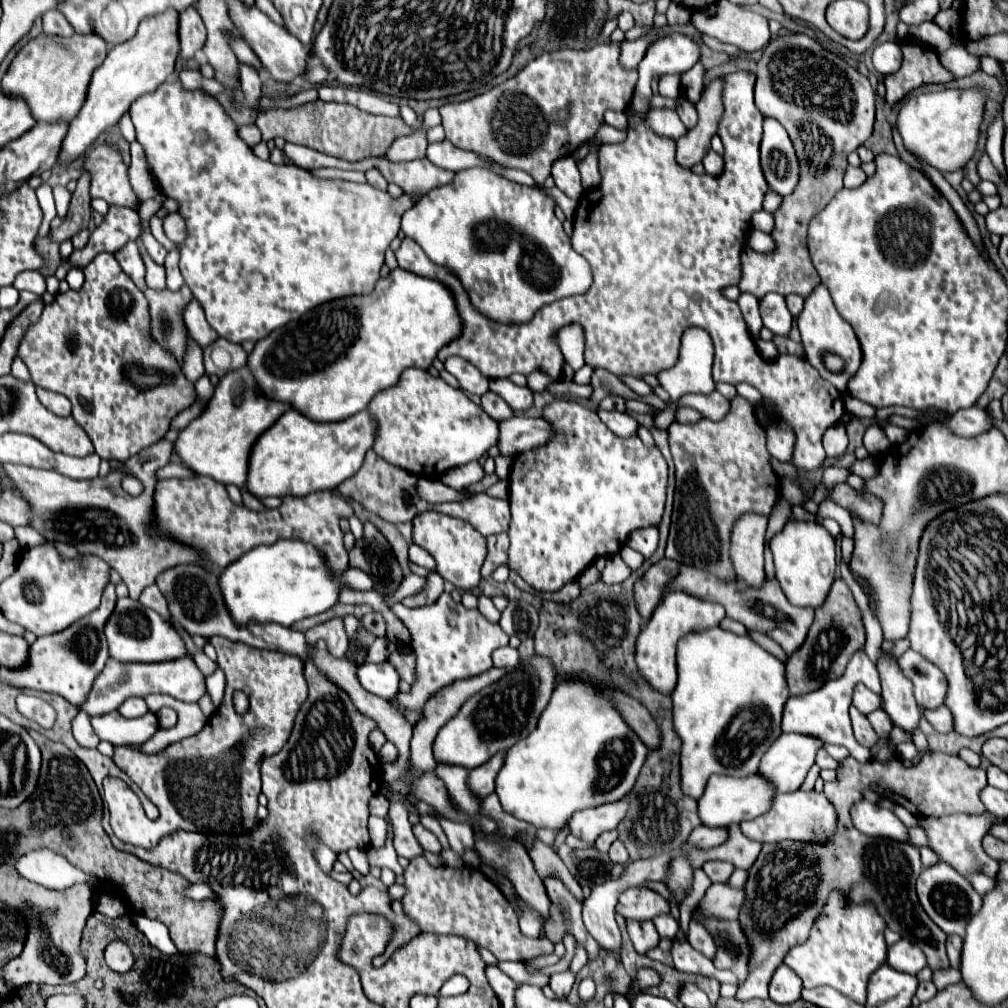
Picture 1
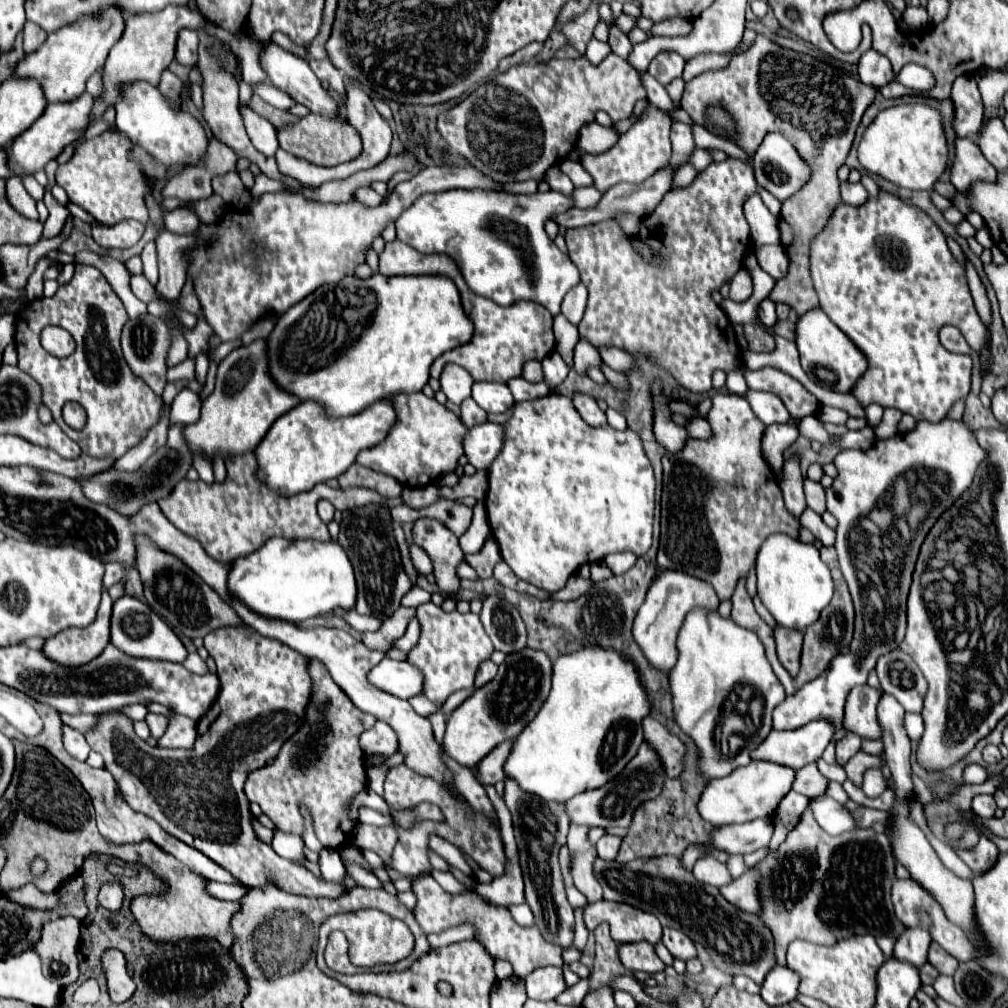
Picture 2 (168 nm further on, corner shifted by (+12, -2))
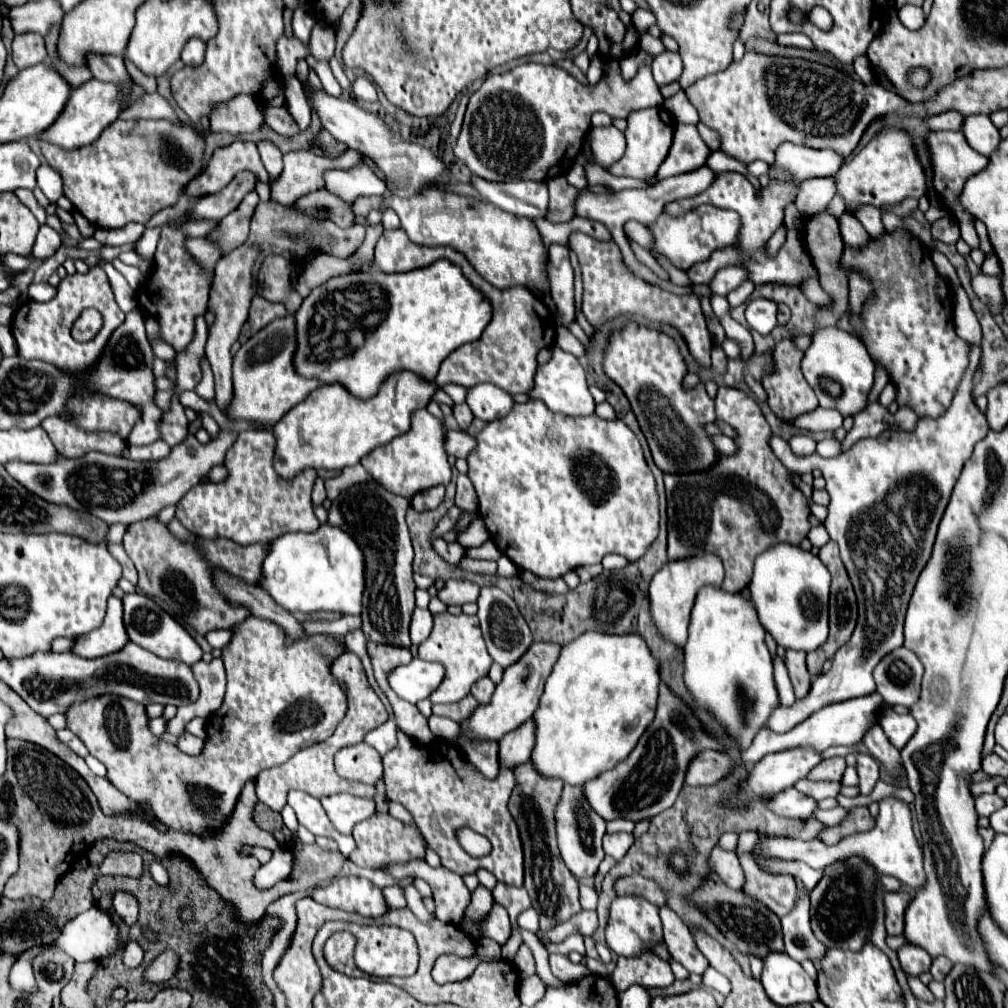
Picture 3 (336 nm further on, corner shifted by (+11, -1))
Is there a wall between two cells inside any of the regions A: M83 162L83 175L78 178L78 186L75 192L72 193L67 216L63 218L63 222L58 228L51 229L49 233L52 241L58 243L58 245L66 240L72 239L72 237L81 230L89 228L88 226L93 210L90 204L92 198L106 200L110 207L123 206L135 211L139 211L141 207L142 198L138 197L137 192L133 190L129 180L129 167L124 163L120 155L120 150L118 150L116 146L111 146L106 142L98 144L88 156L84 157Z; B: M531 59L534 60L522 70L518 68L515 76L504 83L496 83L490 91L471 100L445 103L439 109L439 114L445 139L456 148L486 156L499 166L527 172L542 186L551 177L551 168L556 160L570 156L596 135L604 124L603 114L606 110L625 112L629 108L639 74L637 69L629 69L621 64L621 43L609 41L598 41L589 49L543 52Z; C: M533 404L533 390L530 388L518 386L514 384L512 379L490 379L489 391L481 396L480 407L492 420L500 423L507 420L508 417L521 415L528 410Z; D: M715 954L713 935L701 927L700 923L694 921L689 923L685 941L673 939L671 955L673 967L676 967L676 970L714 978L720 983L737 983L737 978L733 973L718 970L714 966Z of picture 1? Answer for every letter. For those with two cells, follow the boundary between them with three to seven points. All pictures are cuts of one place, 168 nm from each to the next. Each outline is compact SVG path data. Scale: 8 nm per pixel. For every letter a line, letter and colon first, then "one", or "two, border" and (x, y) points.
A: two, border (83, 173), (85, 172), (88, 175), (88, 193), (91, 198)
B: one
C: two, border (489, 391), (495, 393), (515, 414)
D: two, border (686, 939), (697, 951), (712, 959)

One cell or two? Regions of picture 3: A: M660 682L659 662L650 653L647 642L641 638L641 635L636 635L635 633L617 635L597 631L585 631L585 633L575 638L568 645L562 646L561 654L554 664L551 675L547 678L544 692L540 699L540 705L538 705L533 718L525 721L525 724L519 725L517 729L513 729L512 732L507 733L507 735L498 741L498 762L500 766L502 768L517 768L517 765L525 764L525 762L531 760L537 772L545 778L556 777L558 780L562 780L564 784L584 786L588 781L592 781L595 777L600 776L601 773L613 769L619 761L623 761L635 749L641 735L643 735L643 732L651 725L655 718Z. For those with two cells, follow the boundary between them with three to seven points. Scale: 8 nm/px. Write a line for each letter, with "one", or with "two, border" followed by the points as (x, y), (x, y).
A: two, border (533, 718), (535, 740), (530, 759)

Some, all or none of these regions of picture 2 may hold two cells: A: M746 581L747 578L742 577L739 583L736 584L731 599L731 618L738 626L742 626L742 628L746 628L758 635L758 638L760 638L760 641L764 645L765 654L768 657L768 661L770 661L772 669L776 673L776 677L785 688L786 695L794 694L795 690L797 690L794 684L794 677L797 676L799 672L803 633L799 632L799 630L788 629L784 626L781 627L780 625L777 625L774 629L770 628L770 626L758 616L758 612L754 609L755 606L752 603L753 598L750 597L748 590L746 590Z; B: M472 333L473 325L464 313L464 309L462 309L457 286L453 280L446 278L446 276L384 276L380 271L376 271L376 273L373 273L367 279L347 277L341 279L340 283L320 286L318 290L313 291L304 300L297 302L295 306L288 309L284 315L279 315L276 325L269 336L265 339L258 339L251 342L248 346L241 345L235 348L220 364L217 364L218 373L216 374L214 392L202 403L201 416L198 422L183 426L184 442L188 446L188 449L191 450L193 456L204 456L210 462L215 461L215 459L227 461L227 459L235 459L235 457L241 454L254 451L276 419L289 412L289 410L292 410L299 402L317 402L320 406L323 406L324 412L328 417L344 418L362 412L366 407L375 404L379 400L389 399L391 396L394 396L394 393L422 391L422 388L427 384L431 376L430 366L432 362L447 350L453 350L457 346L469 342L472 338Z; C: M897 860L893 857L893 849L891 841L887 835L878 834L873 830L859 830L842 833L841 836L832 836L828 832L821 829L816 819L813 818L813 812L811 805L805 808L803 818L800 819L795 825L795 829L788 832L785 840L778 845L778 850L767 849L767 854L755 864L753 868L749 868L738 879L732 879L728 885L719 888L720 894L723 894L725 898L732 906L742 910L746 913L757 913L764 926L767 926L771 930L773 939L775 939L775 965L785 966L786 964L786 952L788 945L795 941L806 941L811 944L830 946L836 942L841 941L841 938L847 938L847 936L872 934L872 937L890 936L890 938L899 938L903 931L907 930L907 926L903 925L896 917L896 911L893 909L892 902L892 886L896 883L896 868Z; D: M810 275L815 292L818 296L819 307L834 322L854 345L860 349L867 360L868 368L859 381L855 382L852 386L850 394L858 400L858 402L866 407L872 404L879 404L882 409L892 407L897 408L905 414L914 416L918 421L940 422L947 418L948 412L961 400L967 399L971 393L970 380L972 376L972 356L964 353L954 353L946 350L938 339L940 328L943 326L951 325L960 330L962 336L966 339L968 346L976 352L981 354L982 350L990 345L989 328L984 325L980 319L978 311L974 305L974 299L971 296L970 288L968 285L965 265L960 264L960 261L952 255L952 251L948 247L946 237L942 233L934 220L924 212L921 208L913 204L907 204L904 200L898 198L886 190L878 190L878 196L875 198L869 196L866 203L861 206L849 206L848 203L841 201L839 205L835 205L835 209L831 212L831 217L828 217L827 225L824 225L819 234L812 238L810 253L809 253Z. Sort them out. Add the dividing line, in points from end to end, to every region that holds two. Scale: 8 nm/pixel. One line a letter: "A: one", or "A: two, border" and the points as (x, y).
A: two, border (773, 629), (772, 634), (778, 661), (793, 678)
B: two, border (265, 339), (267, 370), (271, 379), (300, 401)
C: two, border (752, 868), (756, 870), (759, 878), (758, 898), (760, 907), (758, 912)
D: one

